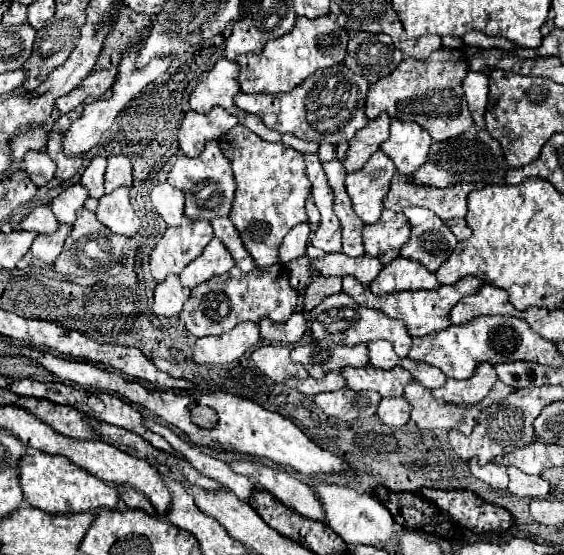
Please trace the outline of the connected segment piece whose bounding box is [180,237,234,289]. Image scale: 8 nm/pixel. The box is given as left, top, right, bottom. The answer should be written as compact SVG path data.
M214 237L202 251L202 255L198 255L192 263L188 263L184 267L184 271L180 273L182 285L188 289L198 287L200 283L208 281L214 275L222 275L228 273L234 267L232 255L228 253L228 249Z

